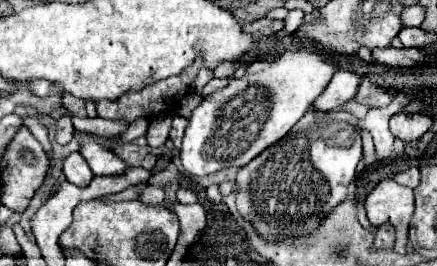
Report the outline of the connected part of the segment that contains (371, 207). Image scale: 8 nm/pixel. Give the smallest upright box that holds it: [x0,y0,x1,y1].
[364,179,414,247]

